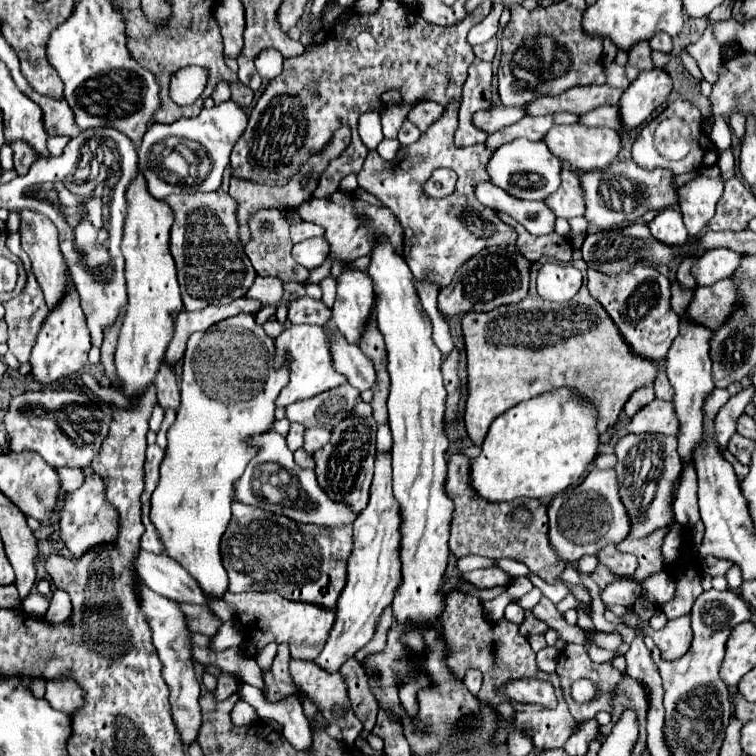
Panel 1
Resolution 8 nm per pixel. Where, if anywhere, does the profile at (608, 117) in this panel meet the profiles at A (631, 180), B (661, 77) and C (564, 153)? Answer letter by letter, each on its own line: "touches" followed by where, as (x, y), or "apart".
A: apart
B: touches (620, 118)
C: touches (599, 126)

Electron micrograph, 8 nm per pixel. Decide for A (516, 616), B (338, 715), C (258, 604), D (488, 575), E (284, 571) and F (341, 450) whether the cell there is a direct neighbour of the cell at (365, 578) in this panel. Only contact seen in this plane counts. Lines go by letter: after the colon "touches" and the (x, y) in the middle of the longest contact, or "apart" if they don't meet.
A: apart
B: touches (324, 669)
C: touches (328, 635)
D: apart
E: touches (346, 566)
F: touches (370, 484)

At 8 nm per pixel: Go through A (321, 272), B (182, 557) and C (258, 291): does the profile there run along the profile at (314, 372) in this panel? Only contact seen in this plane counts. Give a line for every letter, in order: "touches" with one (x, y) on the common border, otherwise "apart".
A: apart
B: touches (279, 366)
C: apart

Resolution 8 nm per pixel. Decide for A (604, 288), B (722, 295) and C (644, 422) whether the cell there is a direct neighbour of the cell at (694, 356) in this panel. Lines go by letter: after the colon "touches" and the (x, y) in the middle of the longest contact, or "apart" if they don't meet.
A: touches (672, 340)
B: touches (700, 324)
C: touches (677, 417)

